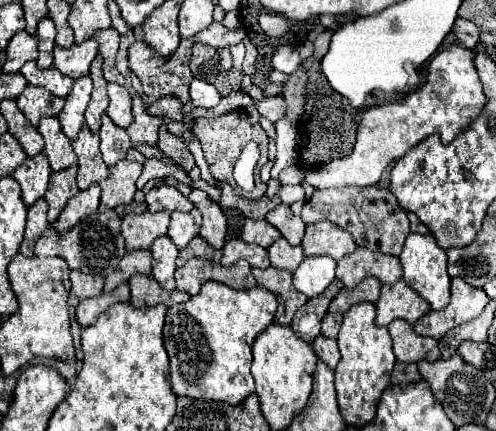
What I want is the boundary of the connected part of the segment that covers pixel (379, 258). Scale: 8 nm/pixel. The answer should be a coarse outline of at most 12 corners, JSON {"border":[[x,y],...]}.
{"border":[[358,246],[338,262],[336,278],[354,288],[366,276],[384,284],[402,278],[390,254]]}

